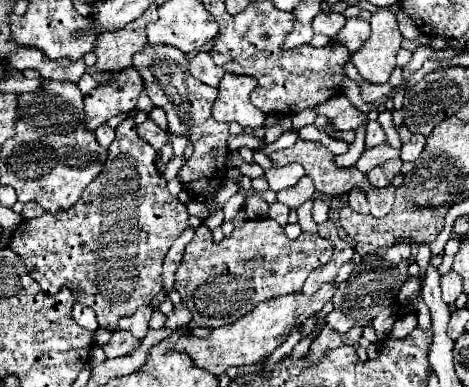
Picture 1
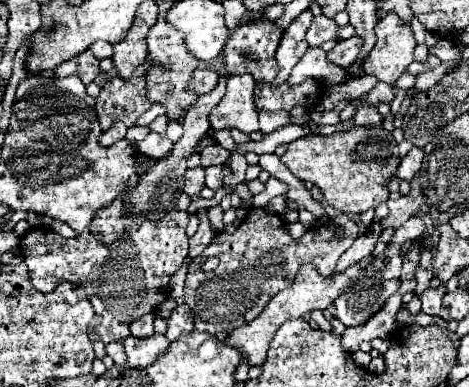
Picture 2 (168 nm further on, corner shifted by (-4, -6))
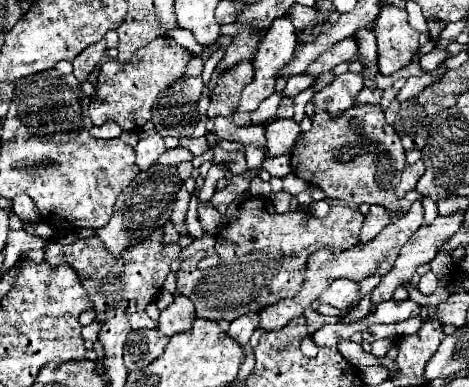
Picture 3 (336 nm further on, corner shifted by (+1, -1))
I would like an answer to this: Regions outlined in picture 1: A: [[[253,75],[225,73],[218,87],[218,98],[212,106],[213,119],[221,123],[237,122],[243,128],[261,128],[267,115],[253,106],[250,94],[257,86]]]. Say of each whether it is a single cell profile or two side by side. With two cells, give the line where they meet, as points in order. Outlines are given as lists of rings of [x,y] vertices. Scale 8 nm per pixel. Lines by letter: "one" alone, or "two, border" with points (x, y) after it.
A: one

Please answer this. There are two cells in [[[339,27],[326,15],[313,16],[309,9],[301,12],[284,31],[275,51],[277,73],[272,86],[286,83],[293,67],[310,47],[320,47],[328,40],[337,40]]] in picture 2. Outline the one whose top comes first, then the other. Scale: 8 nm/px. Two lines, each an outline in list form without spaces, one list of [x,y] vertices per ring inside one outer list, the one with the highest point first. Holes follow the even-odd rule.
[[[309,9],[305,10],[284,31],[277,51],[275,51],[277,73],[272,82],[273,87],[286,83],[293,71],[293,67],[310,48],[309,43],[306,41],[306,32],[313,21],[313,17]]]
[[[326,15],[314,16],[306,32],[309,47],[320,47],[328,40],[337,40],[339,27],[334,19],[327,18]]]

